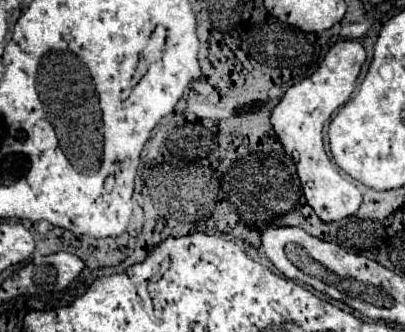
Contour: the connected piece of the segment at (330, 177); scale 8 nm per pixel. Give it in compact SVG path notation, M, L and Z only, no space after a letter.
M359 41L335 43L325 55L325 61L321 63L321 67L311 77L289 87L271 115L271 123L285 151L289 155L293 151L299 153L297 175L303 183L305 199L323 221L339 221L339 219L351 217L357 213L361 205L361 191L357 189L357 185L347 181L325 155L321 131L325 121L331 117L331 113L351 97L363 63L365 63L365 49Z

